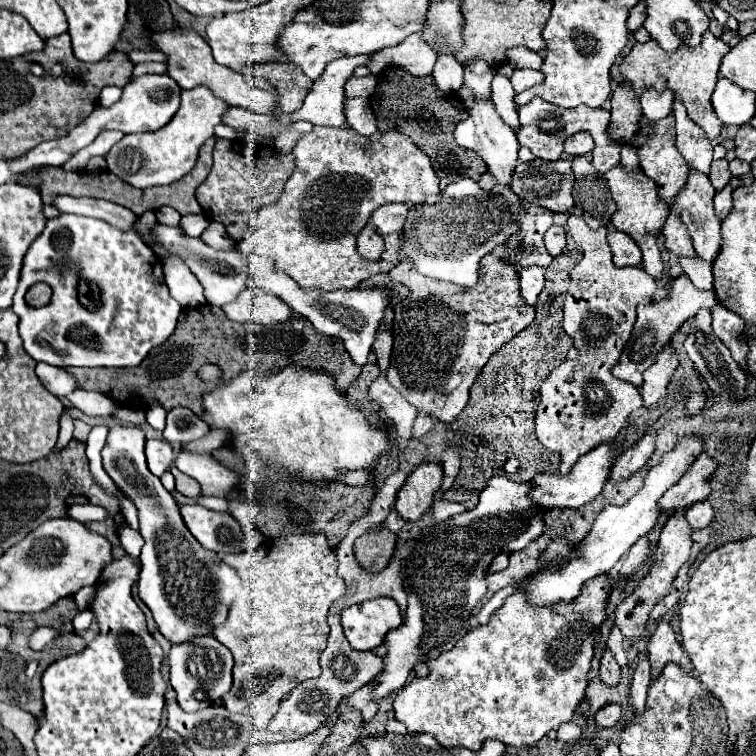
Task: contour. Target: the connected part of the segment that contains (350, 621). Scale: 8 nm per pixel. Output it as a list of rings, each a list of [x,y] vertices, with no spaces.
[[[374,598],[342,612],[342,628],[354,650],[374,650],[388,630],[398,628],[402,616],[392,598]]]

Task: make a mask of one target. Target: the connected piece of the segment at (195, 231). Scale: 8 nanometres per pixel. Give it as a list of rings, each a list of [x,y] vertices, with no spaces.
[[[202,213],[182,216],[178,226],[182,228],[184,236],[188,236],[188,238],[196,238],[196,236],[200,236],[200,234],[206,230],[208,224],[210,224],[210,222],[204,218],[204,213]]]

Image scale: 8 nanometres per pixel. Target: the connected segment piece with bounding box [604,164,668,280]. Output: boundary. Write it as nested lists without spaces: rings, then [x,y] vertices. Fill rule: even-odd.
[[[620,164],[612,170],[608,170],[604,174],[604,180],[608,182],[612,198],[618,204],[618,212],[612,216],[612,224],[616,226],[616,230],[628,234],[640,246],[640,250],[642,250],[642,268],[650,276],[660,280],[664,264],[662,264],[662,256],[660,256],[660,250],[656,246],[656,240],[658,240],[660,230],[666,222],[668,206],[660,200],[660,196],[656,192],[656,184],[648,176],[644,176],[642,170],[640,172],[626,172]]]

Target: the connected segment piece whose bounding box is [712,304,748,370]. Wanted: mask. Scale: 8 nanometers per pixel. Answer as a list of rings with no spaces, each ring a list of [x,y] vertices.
[[[716,304],[712,308],[712,330],[714,330],[714,334],[728,346],[728,350],[732,352],[732,358],[738,362],[738,366],[746,370],[748,368],[748,362],[746,362],[748,344],[740,342],[740,338],[736,336],[736,330],[738,330],[736,326],[742,326],[740,316],[726,310],[722,304]]]

